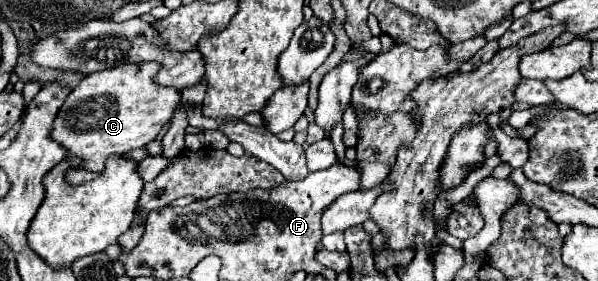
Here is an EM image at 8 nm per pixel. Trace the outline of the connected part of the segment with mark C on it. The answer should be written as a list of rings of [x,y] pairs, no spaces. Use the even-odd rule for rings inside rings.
[[[159,63],[117,65],[91,73],[65,99],[53,123],[53,139],[69,149],[71,157],[81,157],[85,171],[103,171],[105,161],[113,153],[129,153],[155,141],[165,123],[171,121],[181,91],[155,83]]]

